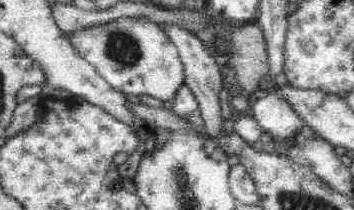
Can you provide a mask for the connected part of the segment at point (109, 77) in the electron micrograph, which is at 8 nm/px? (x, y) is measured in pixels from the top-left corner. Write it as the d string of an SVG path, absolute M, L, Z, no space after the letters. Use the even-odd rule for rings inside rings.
M135 16L113 23L79 29L67 36L79 54L91 64L115 89L133 96L151 96L171 104L186 84L186 65L182 54L165 28L147 17Z

